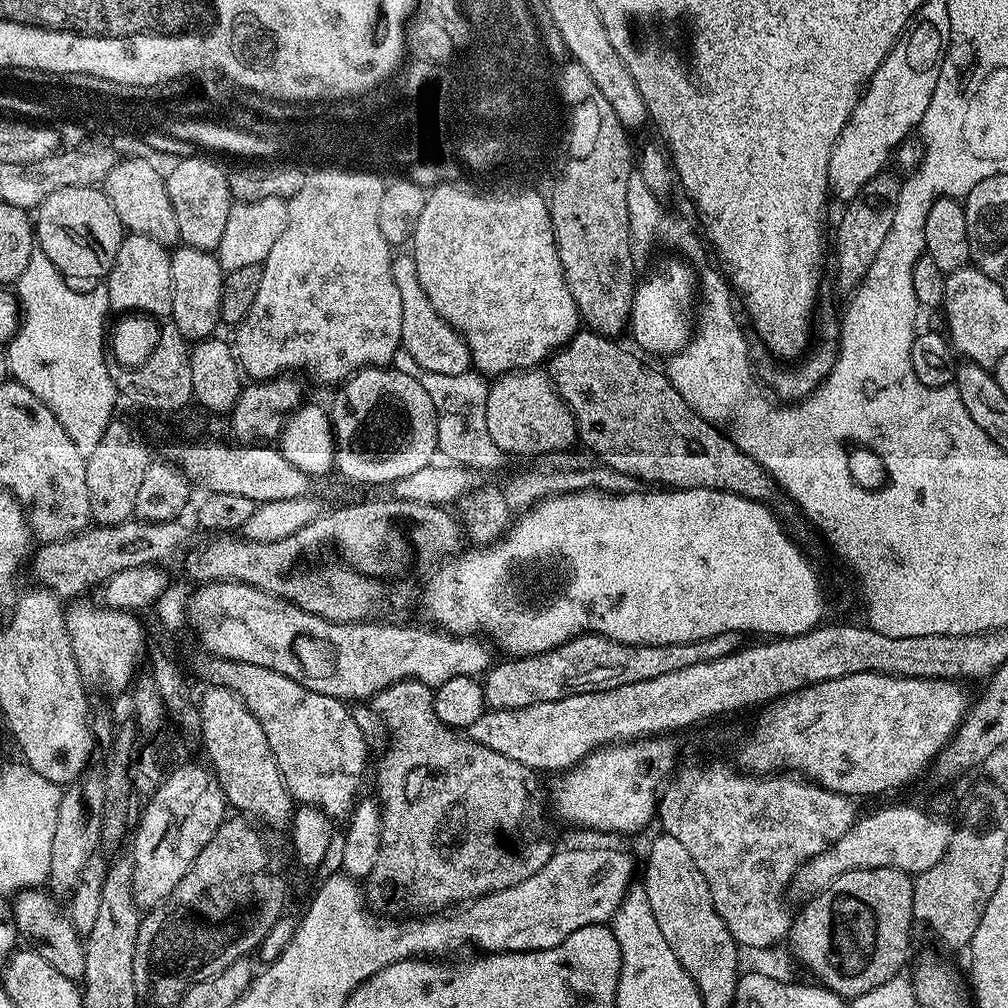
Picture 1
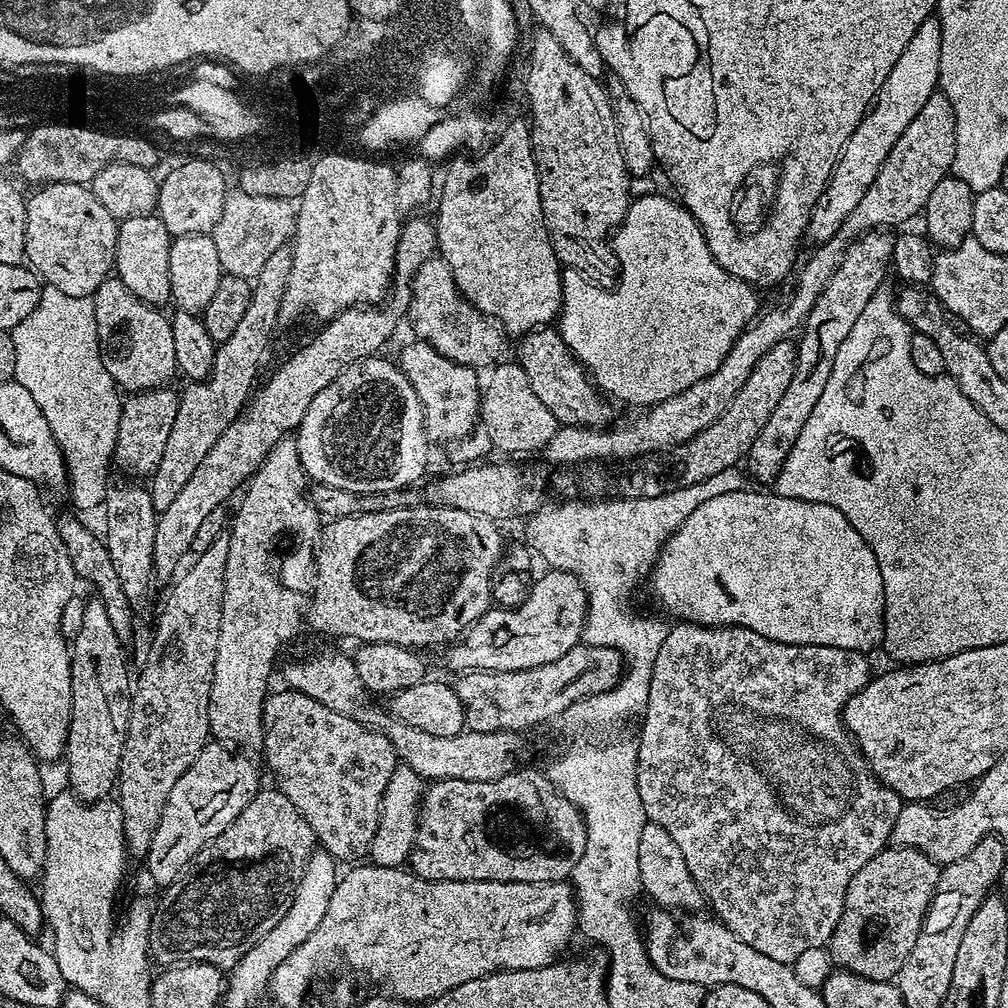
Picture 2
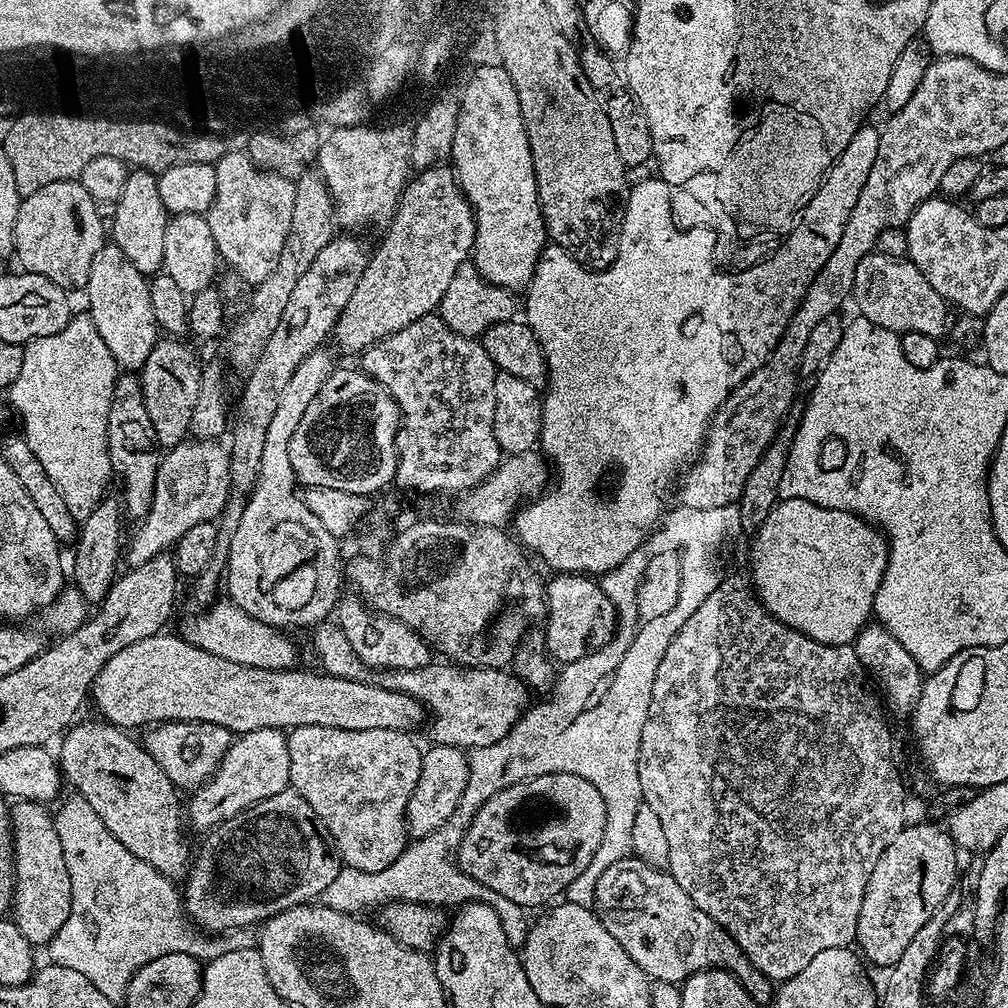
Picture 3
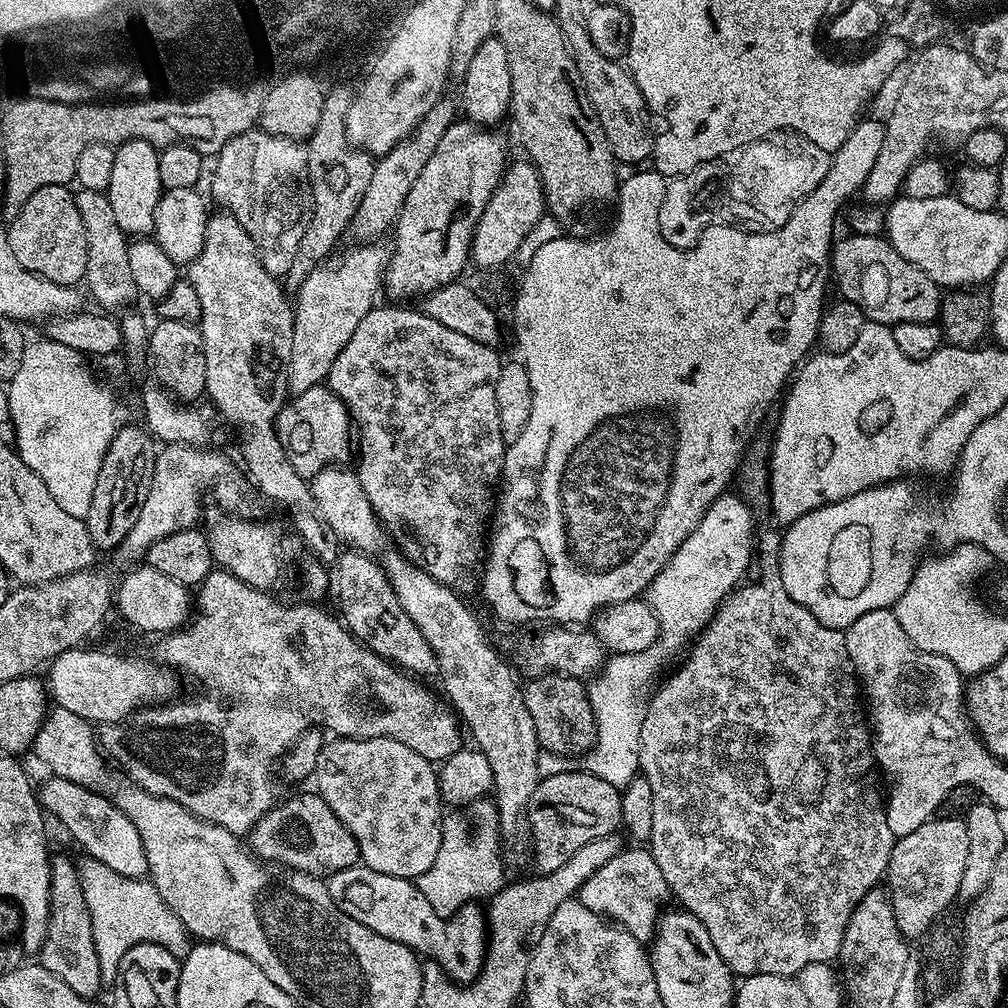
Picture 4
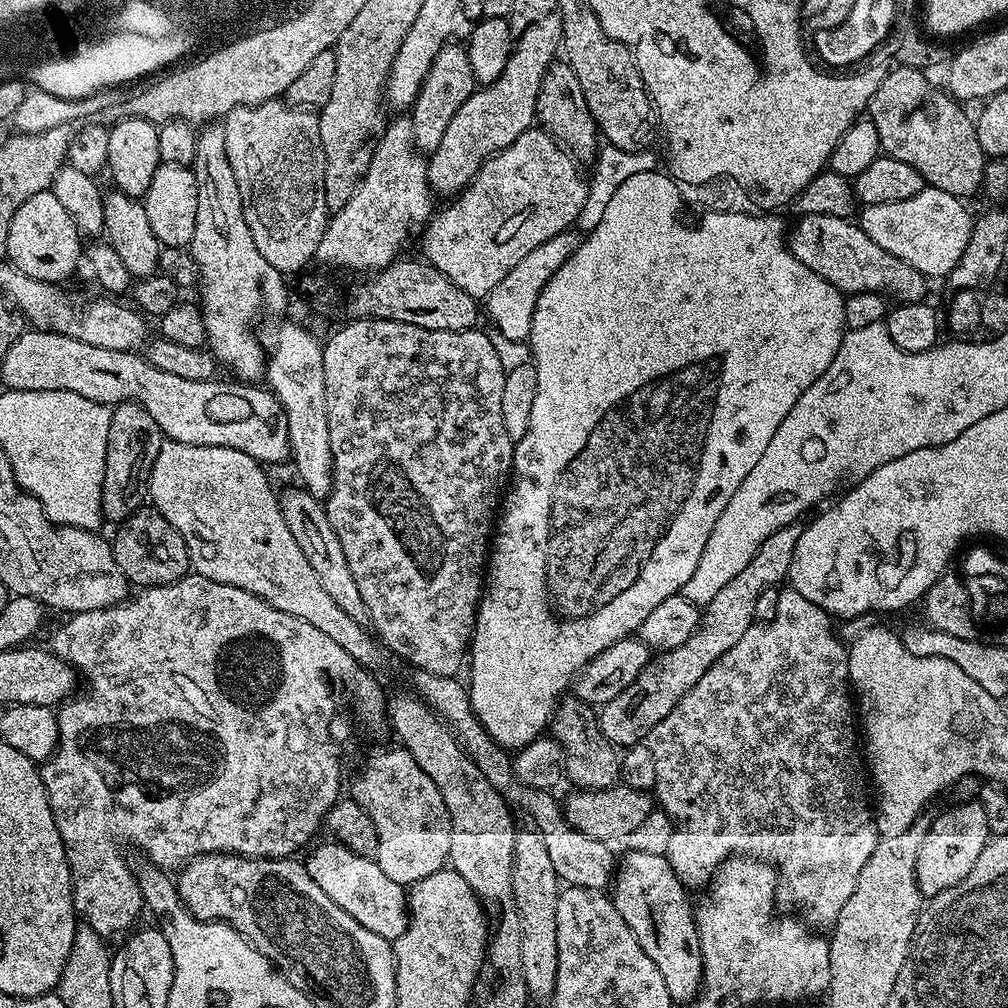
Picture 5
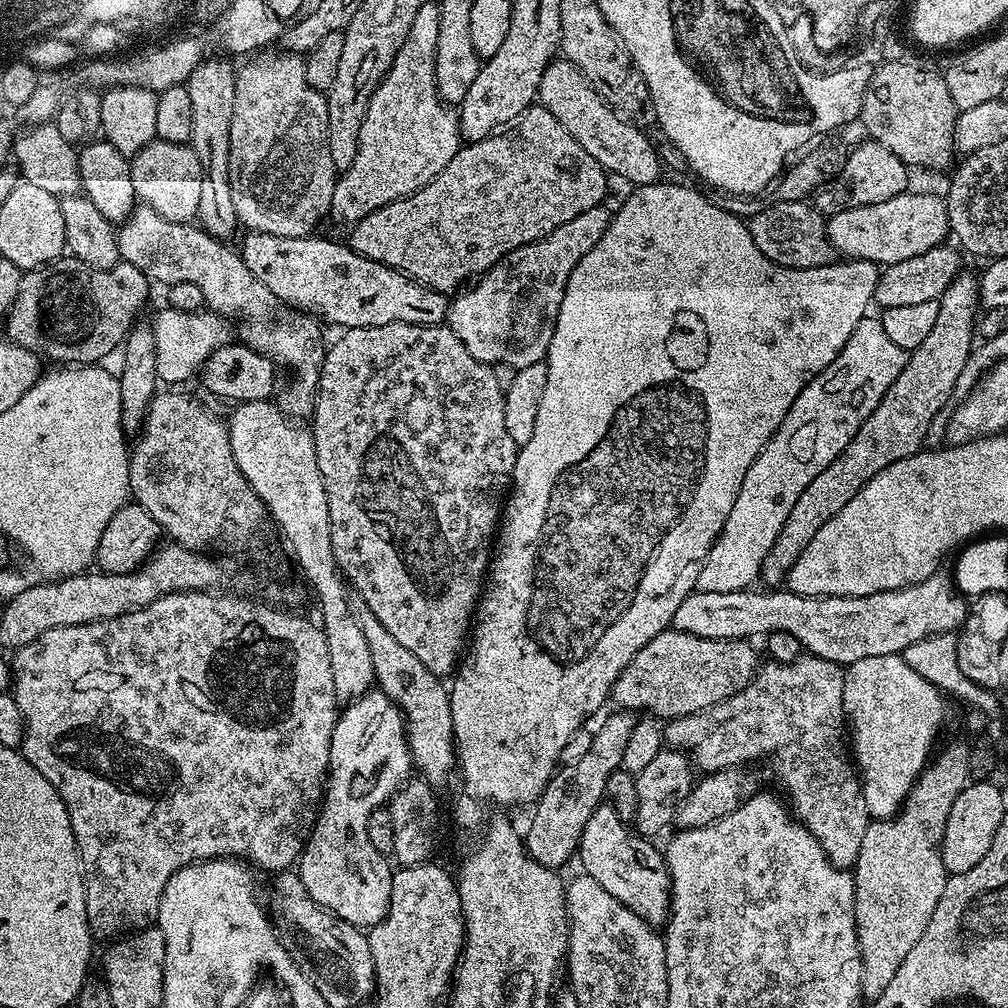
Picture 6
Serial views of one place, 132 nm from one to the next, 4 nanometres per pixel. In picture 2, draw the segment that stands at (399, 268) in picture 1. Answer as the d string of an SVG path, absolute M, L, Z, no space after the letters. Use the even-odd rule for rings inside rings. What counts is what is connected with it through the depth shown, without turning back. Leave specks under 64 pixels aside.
M433 254L429 260L422 262L422 266L418 266L418 270L412 279L412 297L406 313L406 320L407 323L412 323L412 328L416 331L415 335L419 339L424 340L430 346L434 346L434 350L438 350L438 354L442 354L459 364L465 364L477 370L483 370L483 368L488 370L503 357L500 355L504 352L504 340L506 341L504 325L496 317L485 316L484 313L479 312L462 295L454 282L454 274L450 270L450 266L439 254Z

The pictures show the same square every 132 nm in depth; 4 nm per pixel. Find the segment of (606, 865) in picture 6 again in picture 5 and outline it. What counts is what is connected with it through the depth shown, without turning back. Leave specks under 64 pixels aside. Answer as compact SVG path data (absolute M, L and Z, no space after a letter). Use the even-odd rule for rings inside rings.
M631 850L624 852L624 861L619 861L618 867L614 872L614 889L616 893L611 893L610 899L615 904L618 914L622 914L622 918L626 922L626 926L632 928L634 938L638 938L638 946L642 946L642 950L646 950L646 955L654 961L654 966L658 966L659 972L662 974L663 980L666 981L666 990L670 990L670 998L674 1002L687 1002L699 996L704 978L704 963L700 957L700 939L698 938L698 930L696 929L696 918L694 915L694 900L690 897L689 889L685 888L683 882L678 878L678 874L674 874L674 866L670 866L667 856L659 856L658 854L646 854L645 852L633 852Z

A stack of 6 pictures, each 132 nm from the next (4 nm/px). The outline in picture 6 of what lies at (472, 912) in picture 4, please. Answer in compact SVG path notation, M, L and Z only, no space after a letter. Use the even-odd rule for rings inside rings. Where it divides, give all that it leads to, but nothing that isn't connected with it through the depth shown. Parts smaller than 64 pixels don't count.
M379 690L368 691L339 713L330 742L323 803L317 814L316 824L304 845L304 851L300 854L298 875L302 886L306 886L314 902L321 904L326 911L333 912L338 919L350 922L361 930L367 930L372 925L382 922L382 918L388 913L394 871L389 857L374 850L374 846L370 843L368 819L370 814L374 814L374 810L387 805L393 794L408 783L413 772L414 765L408 749L404 714L386 693Z

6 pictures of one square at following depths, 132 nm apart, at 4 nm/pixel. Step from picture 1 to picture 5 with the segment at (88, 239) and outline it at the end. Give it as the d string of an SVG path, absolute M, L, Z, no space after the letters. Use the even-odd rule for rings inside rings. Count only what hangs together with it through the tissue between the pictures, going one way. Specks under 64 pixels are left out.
M50 190L39 192L34 198L26 198L14 213L6 238L6 256L22 274L47 284L60 284L82 264L80 240L82 233L70 218L70 210Z

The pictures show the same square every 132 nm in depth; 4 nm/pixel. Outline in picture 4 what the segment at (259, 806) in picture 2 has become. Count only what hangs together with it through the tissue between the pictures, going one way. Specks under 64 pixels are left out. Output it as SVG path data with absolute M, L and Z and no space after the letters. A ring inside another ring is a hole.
M318 794L292 796L281 804L273 803L272 809L260 819L260 823L253 826L250 839L251 847L261 857L291 866L298 872L309 872L311 876L327 878L338 870L355 868L361 863L354 834L346 830L338 814L334 814L334 810L330 810L328 803Z

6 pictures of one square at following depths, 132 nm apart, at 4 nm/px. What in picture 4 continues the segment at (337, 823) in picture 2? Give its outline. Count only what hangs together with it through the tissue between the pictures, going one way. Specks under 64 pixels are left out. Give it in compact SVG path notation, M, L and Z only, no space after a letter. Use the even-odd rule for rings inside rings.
M368 737L365 740L336 738L333 744L332 741L325 743L320 761L316 763L315 780L317 786L320 787L317 788L318 795L328 803L330 810L334 810L334 814L338 814L338 818L344 823L346 830L350 830L350 834L354 834L354 838L358 842L363 867L378 870L378 874L390 874L403 880L415 881L416 877L426 874L426 870L430 870L430 866L434 866L434 858L438 855L438 846L442 846L442 826L446 812L445 809L440 809L440 806L442 807L440 781L433 761L422 758L422 754L414 754L414 750L410 750L410 746L390 737Z

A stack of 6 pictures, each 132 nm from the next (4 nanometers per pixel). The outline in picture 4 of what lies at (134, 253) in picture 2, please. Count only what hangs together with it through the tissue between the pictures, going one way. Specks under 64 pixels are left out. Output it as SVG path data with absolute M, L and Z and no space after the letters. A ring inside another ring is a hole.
M128 140L119 145L114 154L114 171L110 173L110 186L106 189L108 200L114 206L118 226L132 238L144 238L155 229L156 211L162 193L162 178L158 174L160 152L145 140Z

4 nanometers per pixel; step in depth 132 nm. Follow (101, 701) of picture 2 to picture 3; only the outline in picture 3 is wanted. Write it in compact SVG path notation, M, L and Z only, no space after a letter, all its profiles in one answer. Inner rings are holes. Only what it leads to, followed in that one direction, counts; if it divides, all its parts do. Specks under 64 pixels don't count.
M112 494L105 495L103 500L90 510L90 514L79 525L78 535L74 541L76 557L70 560L70 576L74 586L80 591L80 597L89 605L98 606L106 598L110 586L116 581L118 569L122 564L122 536L120 540L120 516L122 508Z

